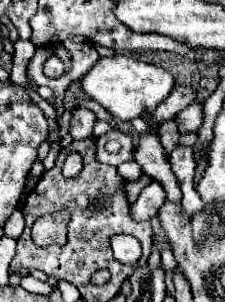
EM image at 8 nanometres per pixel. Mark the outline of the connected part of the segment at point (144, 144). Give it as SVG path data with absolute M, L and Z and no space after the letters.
M145 112L145 114L141 114L141 118L149 124L149 130L141 134L139 144L135 146L135 162L143 168L143 174L161 182L161 186L165 188L167 198L171 202L179 202L181 200L181 190L179 190L175 174L171 172L167 154L165 154L165 150L159 142L157 126L153 122L153 114Z

